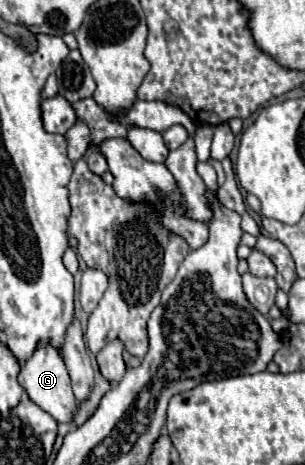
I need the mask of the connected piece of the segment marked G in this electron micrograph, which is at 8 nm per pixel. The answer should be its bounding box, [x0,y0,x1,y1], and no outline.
[18,343,76,423]

